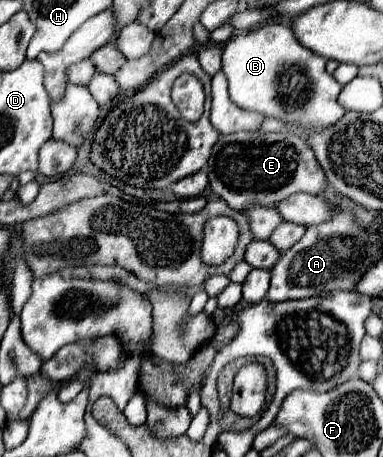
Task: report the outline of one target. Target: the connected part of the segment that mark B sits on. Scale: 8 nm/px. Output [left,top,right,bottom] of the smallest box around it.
[222,21,344,127]

